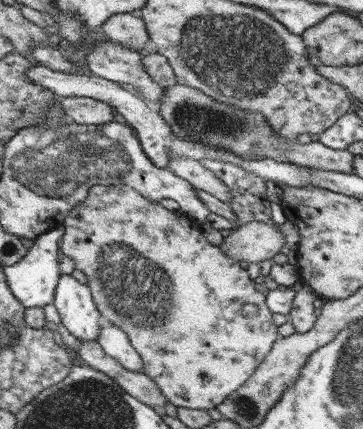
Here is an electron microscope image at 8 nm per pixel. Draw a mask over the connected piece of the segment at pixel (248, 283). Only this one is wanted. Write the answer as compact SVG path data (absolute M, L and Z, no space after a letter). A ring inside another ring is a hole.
M96 185L91 188L88 198L81 202L65 218L65 236L61 240L61 252L73 259L75 268L80 270L93 290L95 301L103 314L105 323L115 324L123 328L132 338L134 346L144 361L144 370L162 389L164 396L176 407L210 410L222 405L235 390L238 390L250 380L255 370L263 364L263 360L271 352L276 341L281 339L280 326L276 326L276 318L268 306L268 293L262 285L256 283L256 278L248 274L248 270L241 268L238 261L227 254L219 246L210 244L199 227L199 222L182 210L170 211L158 201L146 198L140 191L128 185ZM246 304L257 306L256 316L243 315L242 309Z

